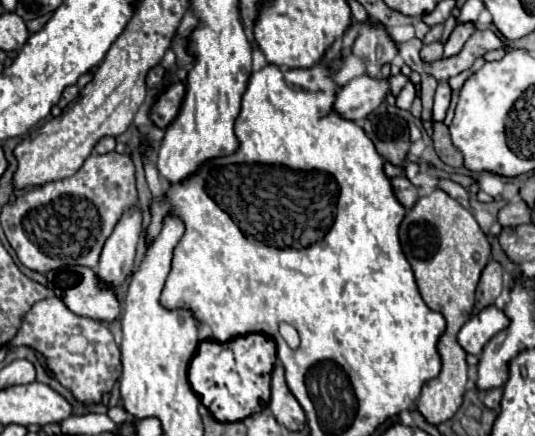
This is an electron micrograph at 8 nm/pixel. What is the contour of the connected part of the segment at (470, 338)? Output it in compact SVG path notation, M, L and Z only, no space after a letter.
M489 305L483 311L479 311L475 317L471 317L461 327L461 331L457 335L457 341L467 353L479 357L485 343L493 335L497 335L501 329L505 329L507 325L509 325L507 315L501 309L497 309L495 305Z

